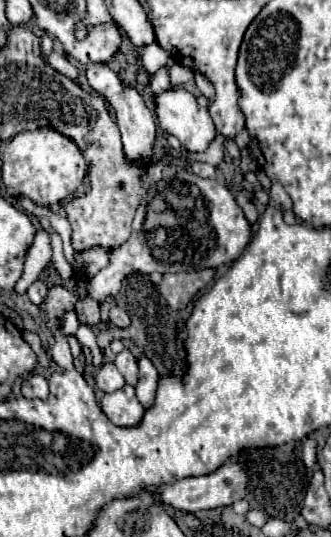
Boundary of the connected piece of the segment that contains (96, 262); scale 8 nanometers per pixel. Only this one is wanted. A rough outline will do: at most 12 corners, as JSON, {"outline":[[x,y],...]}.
{"outline":[[102,247],[82,251],[80,259],[90,263],[84,275],[94,275],[108,265],[110,251]]}

